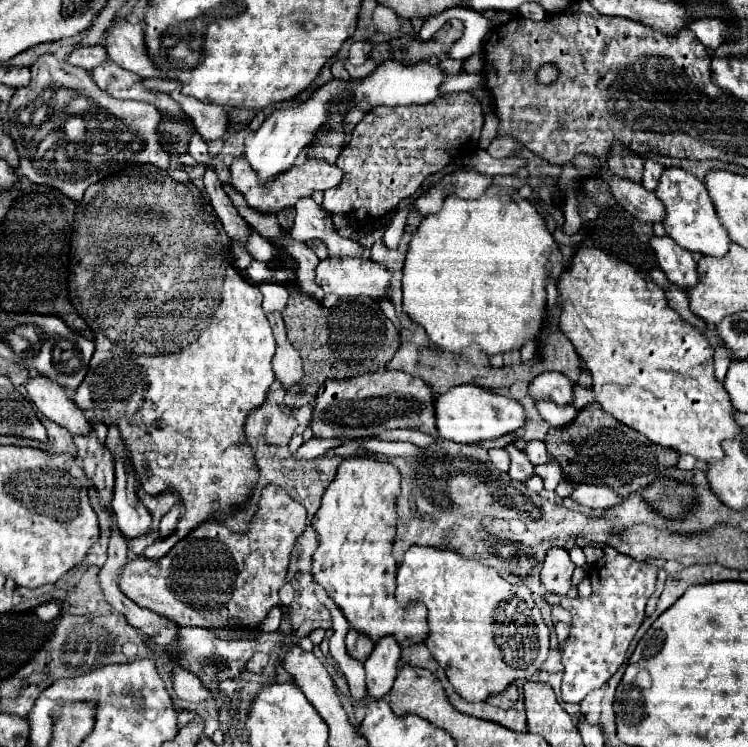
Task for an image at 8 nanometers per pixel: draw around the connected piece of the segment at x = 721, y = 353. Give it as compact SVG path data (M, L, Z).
M720 340L719 345L714 350L714 368L716 379L723 384L724 378L728 371L730 363L729 350L725 347L724 342Z

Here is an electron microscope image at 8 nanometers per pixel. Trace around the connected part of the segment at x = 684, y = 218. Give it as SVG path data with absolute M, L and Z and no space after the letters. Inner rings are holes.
M670 166L670 168L664 168L654 194L666 208L664 228L666 228L666 234L672 236L676 244L680 244L682 248L694 254L706 254L706 256L724 256L728 252L728 246L732 240L728 238L726 230L718 222L712 200L702 180L698 180L696 176L692 176L682 168Z

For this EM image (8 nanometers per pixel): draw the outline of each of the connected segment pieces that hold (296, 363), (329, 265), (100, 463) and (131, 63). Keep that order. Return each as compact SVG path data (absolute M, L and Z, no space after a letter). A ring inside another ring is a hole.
M268 314L268 320L276 338L276 354L272 358L272 368L276 372L276 378L282 382L282 388L290 390L302 380L302 358L298 356L298 350L294 350L288 342L282 314Z
M326 258L316 268L316 284L338 296L386 296L390 272L366 258Z
M96 432L90 436L76 436L74 438L78 458L82 458L84 472L94 482L102 496L102 504L110 506L112 490L114 490L114 460L106 446L100 446L96 440Z
M116 18L106 30L104 48L108 58L124 70L136 72L142 78L162 76L162 72L156 70L146 56L140 24L130 24L126 18Z

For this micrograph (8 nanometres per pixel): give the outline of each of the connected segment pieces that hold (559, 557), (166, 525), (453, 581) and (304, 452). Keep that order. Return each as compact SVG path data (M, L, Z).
M554 546L546 552L546 558L544 558L544 566L540 572L542 584L546 586L548 592L564 596L570 590L570 578L574 568L576 566L570 560L568 552L560 546Z
M174 504L172 510L160 522L160 536L168 536L174 530L174 526L178 524L178 518L180 518L180 508Z
M414 544L404 554L396 574L396 600L422 600L426 604L430 634L424 644L438 664L446 668L448 680L456 692L468 702L484 702L490 694L502 692L514 680L530 680L548 656L550 632L532 600L530 588L506 582L494 568L482 566L460 552Z
M312 438L312 440L308 440L308 442L304 442L296 452L294 452L294 458L296 460L312 460L312 458L318 458L320 454L324 454L328 448L334 448L334 446L340 446L340 444L344 444L344 440L340 440L340 442L328 442L328 444L322 444L322 440L316 440L316 438Z

